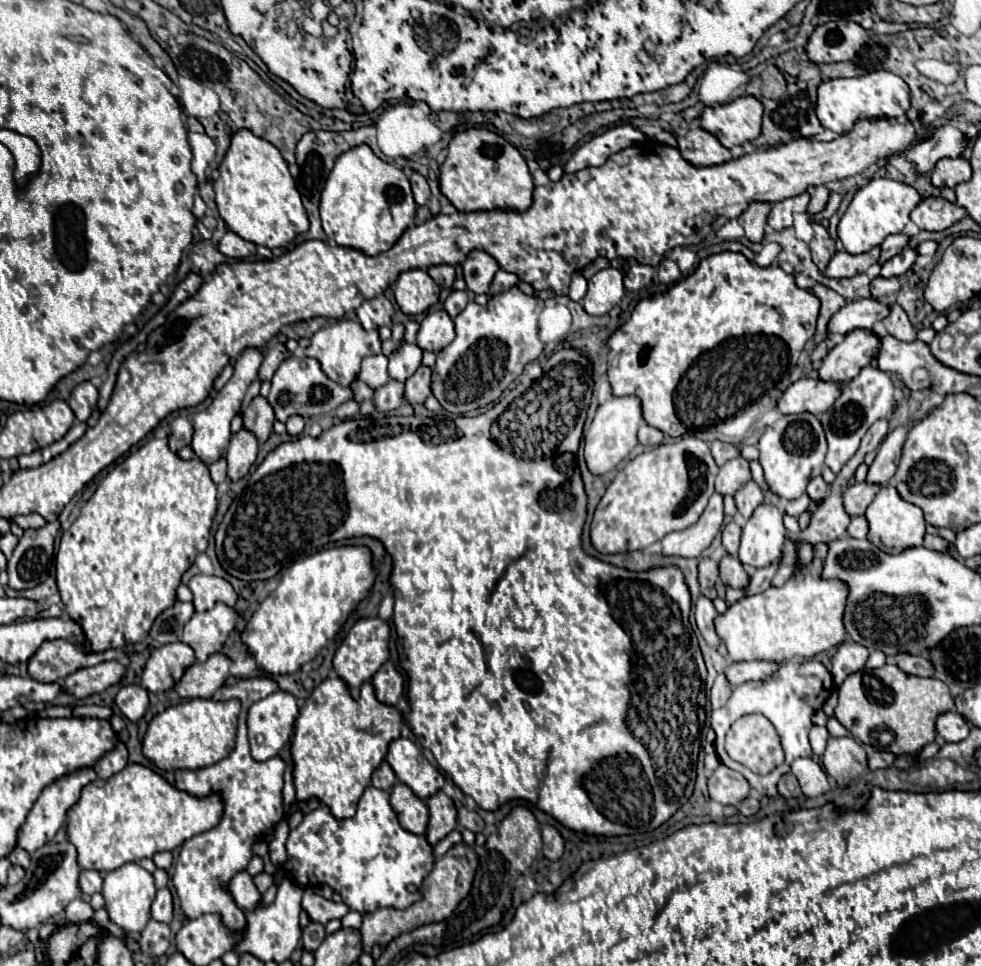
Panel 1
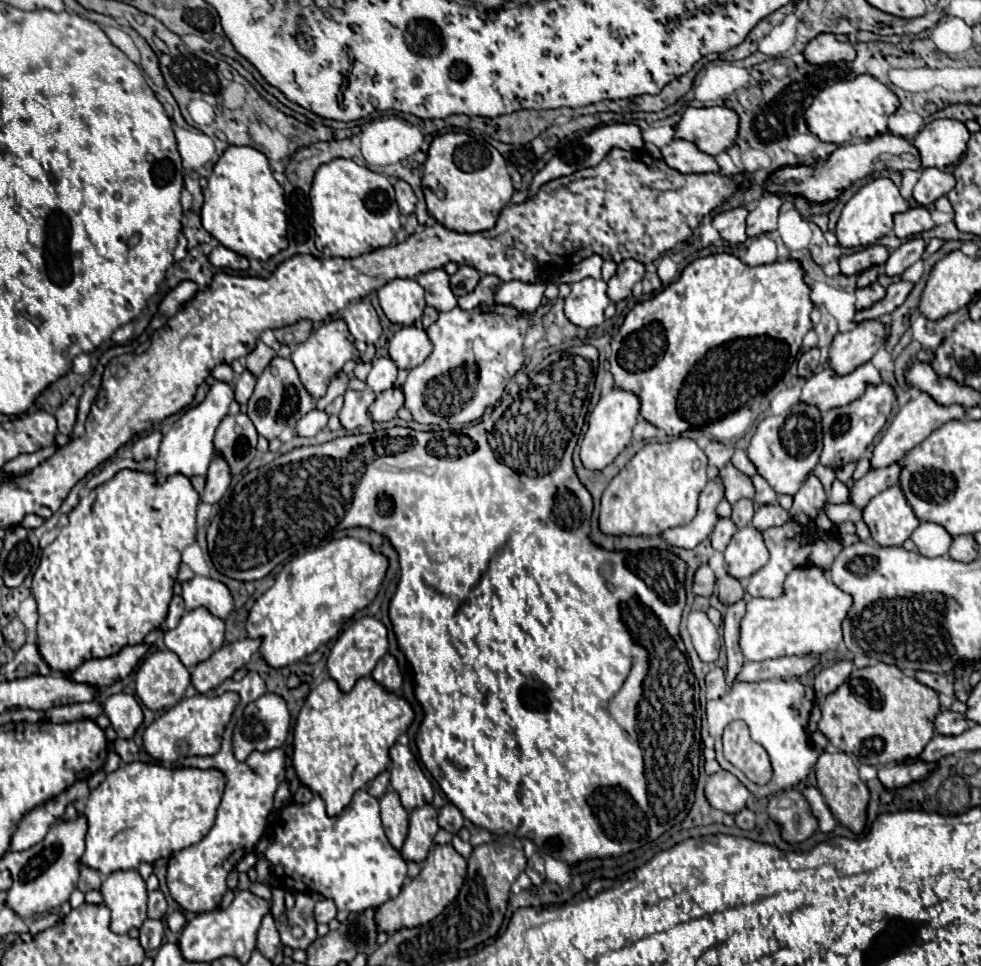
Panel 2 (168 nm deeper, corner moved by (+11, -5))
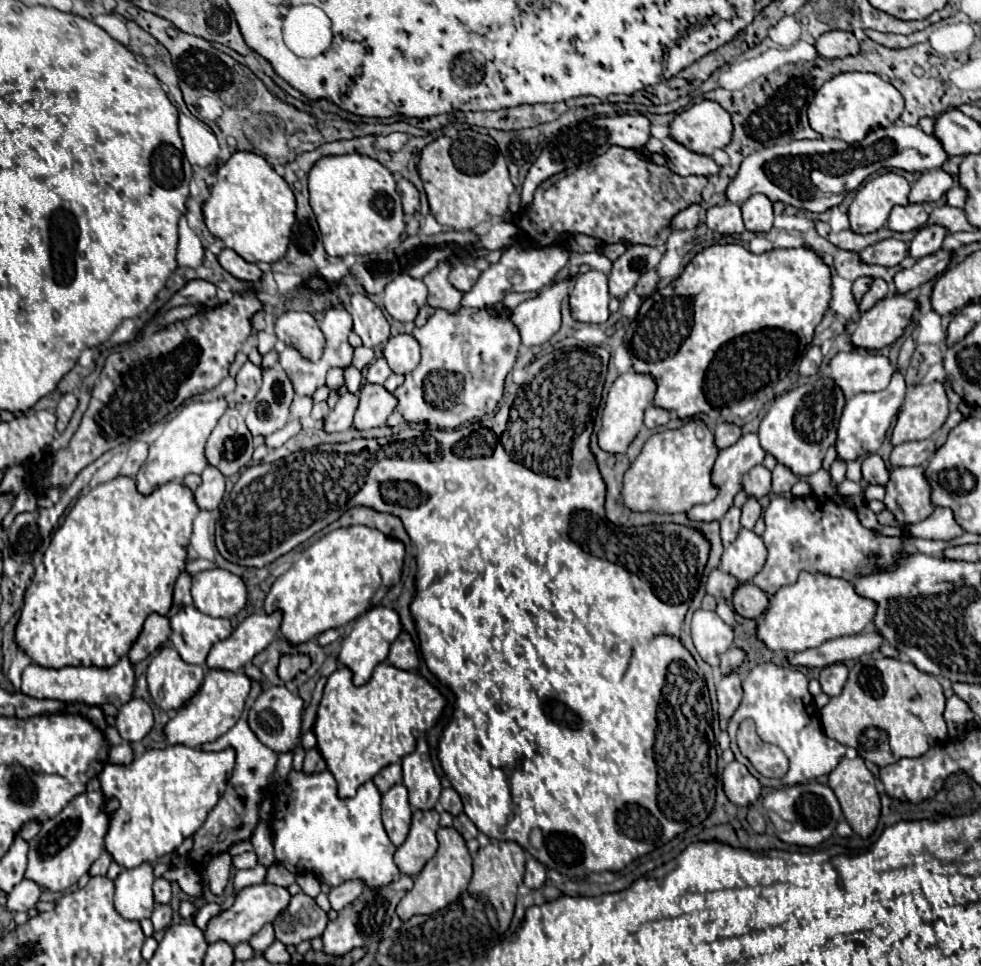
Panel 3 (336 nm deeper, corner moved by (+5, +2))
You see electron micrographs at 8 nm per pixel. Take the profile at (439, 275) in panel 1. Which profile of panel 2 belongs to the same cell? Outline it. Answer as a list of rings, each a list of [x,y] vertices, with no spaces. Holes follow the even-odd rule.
[[[444,268],[424,272],[416,280],[426,290],[426,304],[428,306],[434,306],[438,312],[446,312],[456,306],[456,298],[450,290],[448,274]]]

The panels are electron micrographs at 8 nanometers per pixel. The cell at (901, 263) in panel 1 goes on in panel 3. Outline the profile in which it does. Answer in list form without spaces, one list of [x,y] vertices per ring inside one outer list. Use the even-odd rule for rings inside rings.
[[[932,225],[932,227],[922,227],[916,237],[912,239],[910,243],[910,249],[908,249],[908,255],[914,257],[914,259],[920,259],[920,257],[926,257],[926,255],[932,255],[940,249],[942,241],[944,241],[944,227],[940,225]]]

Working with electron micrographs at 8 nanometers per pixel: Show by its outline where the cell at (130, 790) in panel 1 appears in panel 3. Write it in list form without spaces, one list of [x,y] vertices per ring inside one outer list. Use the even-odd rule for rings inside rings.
[[[170,745],[166,749],[150,749],[142,757],[134,759],[128,765],[108,763],[98,775],[102,793],[106,799],[116,797],[120,807],[110,815],[108,833],[104,835],[104,849],[112,855],[120,867],[136,867],[140,863],[152,863],[162,855],[170,855],[176,847],[182,845],[186,837],[192,837],[200,825],[204,825],[210,809],[216,805],[220,795],[226,789],[228,775],[232,775],[236,753],[224,749],[218,753],[204,753],[186,745]]]

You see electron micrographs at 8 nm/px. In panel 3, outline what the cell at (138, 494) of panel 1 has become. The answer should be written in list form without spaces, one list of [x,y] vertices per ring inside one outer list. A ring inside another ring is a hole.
[[[118,475],[114,481],[100,483],[88,495],[80,497],[64,523],[56,529],[52,543],[26,589],[22,615],[16,627],[16,643],[32,661],[50,669],[68,665],[114,665],[128,653],[148,615],[168,615],[174,583],[186,565],[186,549],[198,511],[194,493],[178,481],[170,481],[152,493],[142,495],[132,477]]]

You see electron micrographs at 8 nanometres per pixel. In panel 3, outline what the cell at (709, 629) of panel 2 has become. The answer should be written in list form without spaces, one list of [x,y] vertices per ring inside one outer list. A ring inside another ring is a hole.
[[[698,609],[692,617],[692,639],[700,657],[710,667],[716,667],[720,663],[718,655],[732,647],[734,633],[714,611]]]

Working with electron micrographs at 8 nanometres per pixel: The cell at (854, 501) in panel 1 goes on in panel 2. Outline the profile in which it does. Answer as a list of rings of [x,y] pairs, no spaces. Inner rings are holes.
[[[894,462],[886,468],[872,468],[866,476],[854,482],[854,488],[850,490],[852,504],[858,508],[864,508],[876,494],[890,488],[892,484],[898,484],[898,476],[902,472],[902,464]]]

